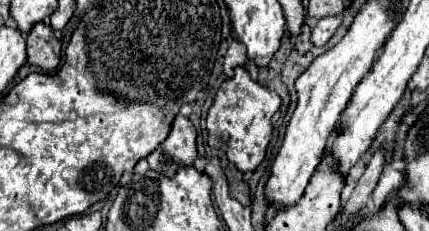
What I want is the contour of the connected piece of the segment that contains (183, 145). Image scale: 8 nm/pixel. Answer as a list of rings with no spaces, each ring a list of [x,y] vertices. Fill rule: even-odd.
[[[184,115],[174,119],[170,135],[160,143],[162,151],[152,151],[148,155],[150,169],[164,173],[166,177],[174,177],[174,173],[184,167],[192,165],[198,157],[196,151],[196,129],[192,121]]]

